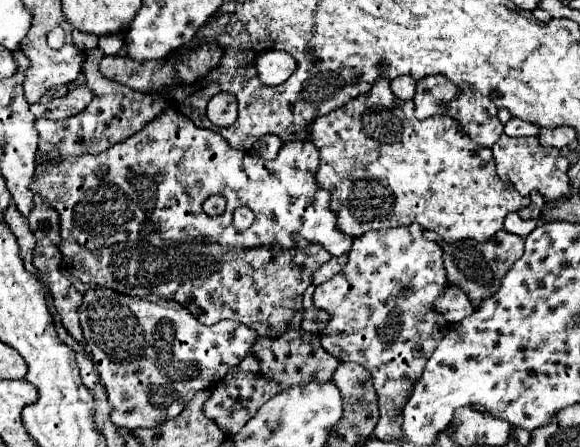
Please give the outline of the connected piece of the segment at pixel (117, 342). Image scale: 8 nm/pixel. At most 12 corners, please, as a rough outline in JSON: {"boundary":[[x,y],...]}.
{"boundary":[[89,288],[89,354],[129,430],[175,418],[257,332]]}

